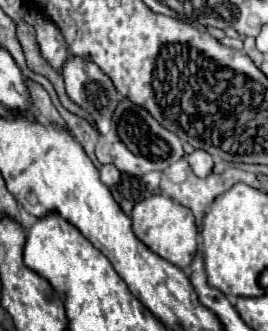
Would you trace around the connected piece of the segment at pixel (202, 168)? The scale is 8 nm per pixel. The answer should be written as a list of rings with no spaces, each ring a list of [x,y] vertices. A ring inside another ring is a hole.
[[[194,151],[188,155],[188,163],[192,167],[192,171],[198,177],[206,177],[212,173],[212,155],[208,155],[206,151]]]

